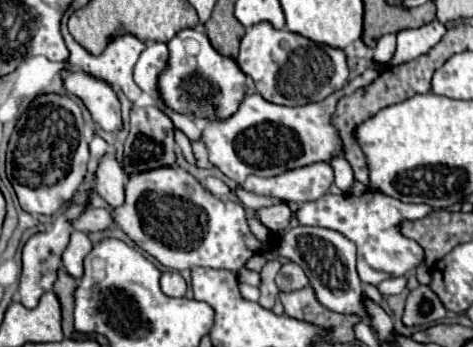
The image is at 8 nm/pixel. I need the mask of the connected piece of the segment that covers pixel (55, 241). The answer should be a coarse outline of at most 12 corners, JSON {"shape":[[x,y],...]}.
{"shape":[[84,182],[76,202],[48,232],[22,250],[20,302],[34,308],[52,290],[74,220],[92,192]]}

